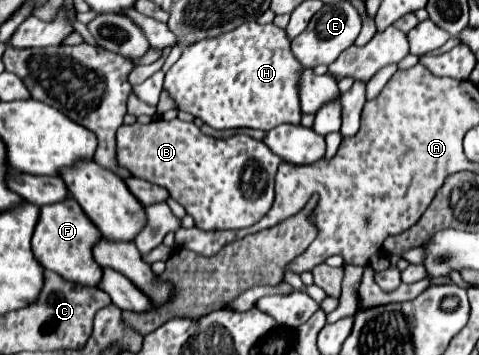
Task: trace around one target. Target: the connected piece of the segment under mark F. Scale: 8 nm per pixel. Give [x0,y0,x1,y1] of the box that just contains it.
[31,197,101,287]

